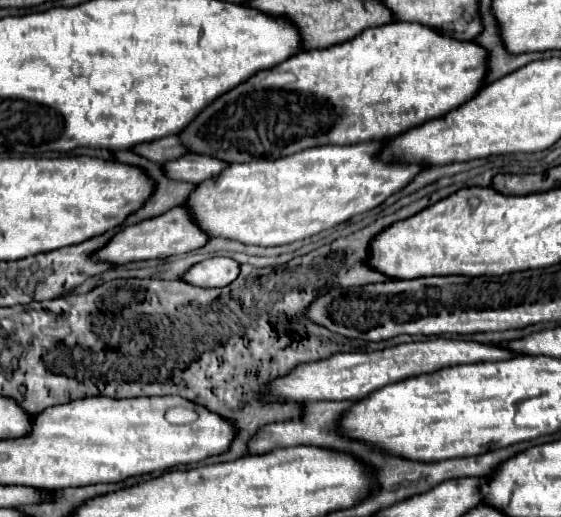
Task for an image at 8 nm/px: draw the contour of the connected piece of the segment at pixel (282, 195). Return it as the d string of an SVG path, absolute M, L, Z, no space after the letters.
M361 142L353 146L317 146L313 150L303 150L273 162L229 164L219 176L197 184L185 200L185 206L193 222L209 238L227 238L255 246L291 244L295 240L309 238L321 230L333 228L355 214L373 210L385 198L407 186L417 172L421 172L421 166L387 164L377 160L381 146L383 142Z

